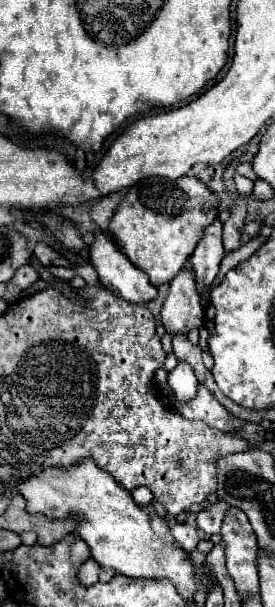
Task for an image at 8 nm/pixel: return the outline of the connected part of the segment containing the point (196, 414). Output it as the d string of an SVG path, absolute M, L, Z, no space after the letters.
M198 386L198 392L192 400L188 402L176 402L174 404L176 412L180 412L188 420L202 420L212 428L218 428L222 432L234 432L244 426L242 420L232 416L218 400L216 396L204 386Z

